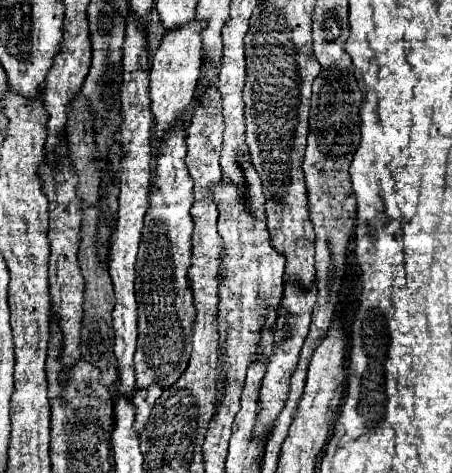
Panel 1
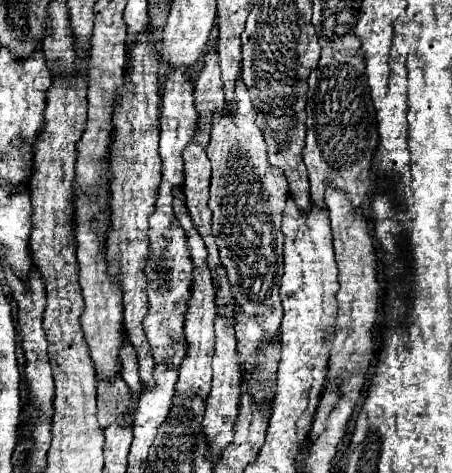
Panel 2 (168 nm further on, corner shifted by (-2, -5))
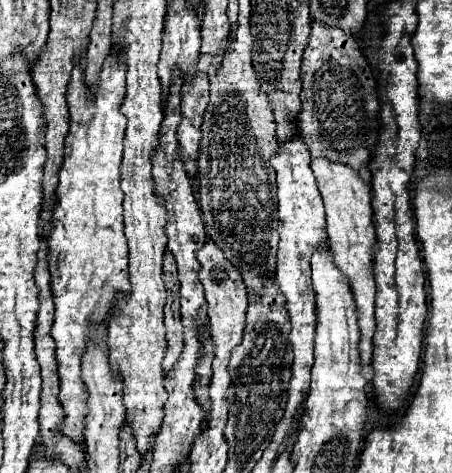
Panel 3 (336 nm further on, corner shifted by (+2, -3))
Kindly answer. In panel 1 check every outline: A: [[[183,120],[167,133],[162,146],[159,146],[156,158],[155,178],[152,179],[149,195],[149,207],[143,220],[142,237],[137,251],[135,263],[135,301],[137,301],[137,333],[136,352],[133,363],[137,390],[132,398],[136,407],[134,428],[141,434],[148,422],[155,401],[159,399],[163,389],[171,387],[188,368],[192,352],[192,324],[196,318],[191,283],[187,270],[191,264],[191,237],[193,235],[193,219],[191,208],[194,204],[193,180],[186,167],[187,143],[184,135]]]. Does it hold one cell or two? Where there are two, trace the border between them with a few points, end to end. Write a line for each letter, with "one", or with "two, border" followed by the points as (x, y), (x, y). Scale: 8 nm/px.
A: two, border (137, 390), (152, 383), (157, 383), (162, 390)

